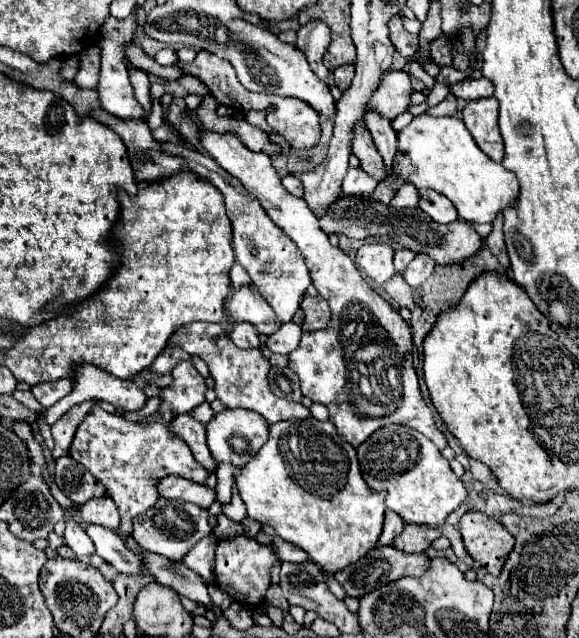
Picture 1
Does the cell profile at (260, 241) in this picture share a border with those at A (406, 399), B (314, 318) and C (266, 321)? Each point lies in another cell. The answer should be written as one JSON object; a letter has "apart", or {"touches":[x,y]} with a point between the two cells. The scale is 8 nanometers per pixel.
{"A":{"touches":[266,214]},"B":{"touches":[300,300]},"C":{"touches":[267,303]}}

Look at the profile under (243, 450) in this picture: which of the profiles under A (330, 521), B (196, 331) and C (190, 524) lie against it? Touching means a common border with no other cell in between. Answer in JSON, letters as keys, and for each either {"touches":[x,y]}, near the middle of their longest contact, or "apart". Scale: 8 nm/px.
{"A":{"touches":[259,449]},"B":{"touches":[250,410]},"C":"apart"}

